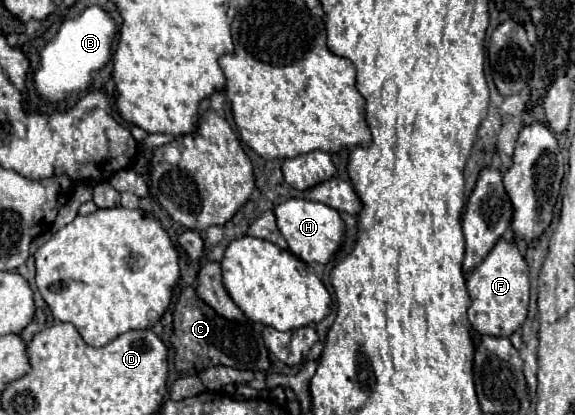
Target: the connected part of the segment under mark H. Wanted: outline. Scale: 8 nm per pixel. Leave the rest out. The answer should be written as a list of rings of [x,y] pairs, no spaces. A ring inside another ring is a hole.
[[[291,198],[275,208],[275,216],[277,216],[277,226],[279,226],[281,234],[289,244],[289,250],[307,264],[311,264],[311,262],[327,264],[345,242],[345,222],[341,220],[337,210],[333,210],[321,202]]]

